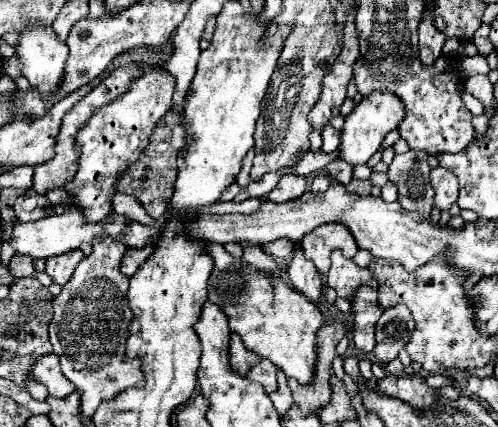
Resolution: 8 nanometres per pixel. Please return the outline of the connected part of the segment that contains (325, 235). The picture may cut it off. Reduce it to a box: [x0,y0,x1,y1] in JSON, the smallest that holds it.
[302,224,358,274]

